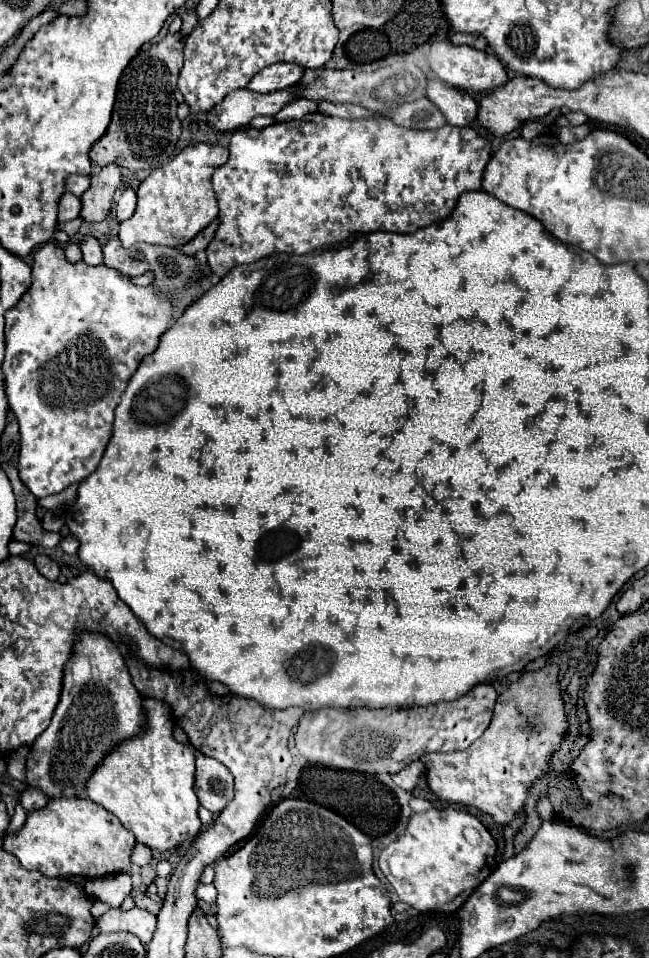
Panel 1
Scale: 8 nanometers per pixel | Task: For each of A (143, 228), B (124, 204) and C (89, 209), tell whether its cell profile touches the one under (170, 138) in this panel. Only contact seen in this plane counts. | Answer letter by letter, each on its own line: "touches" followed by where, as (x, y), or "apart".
A: touches (162, 164)
B: apart
C: touches (108, 164)

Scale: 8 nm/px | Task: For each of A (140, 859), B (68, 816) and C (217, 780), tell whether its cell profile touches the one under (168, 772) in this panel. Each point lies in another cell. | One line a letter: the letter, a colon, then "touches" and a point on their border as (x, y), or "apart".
A: touches (147, 846)
B: touches (114, 815)
C: touches (194, 780)

